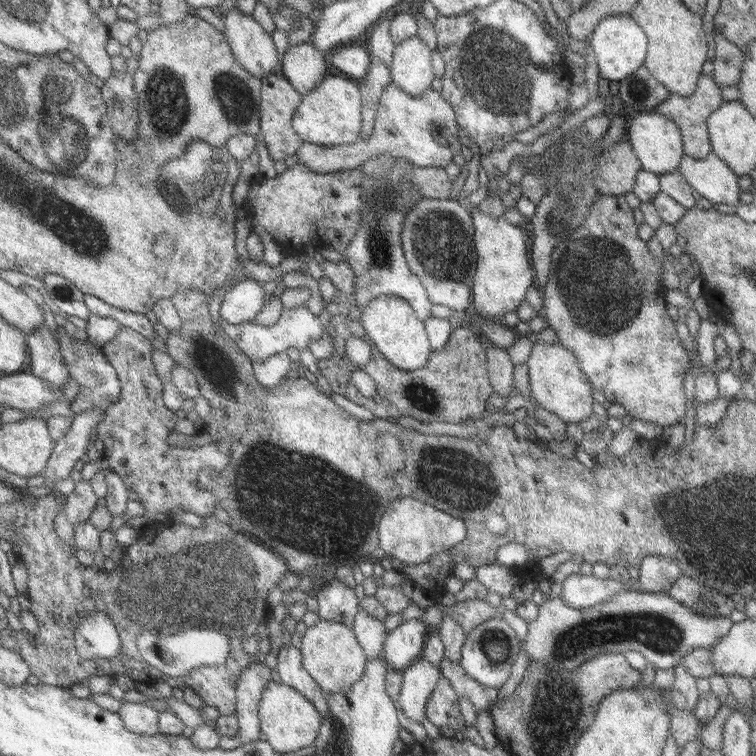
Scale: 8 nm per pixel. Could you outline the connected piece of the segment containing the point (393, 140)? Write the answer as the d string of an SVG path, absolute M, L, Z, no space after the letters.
M393 83L385 85L379 97L374 115L374 124L366 140L357 141L349 147L319 147L305 143L296 151L298 164L314 173L352 170L369 158L388 155L401 158L416 168L444 168L455 155L459 155L460 144L457 136L453 109L438 91L431 88L417 96L409 95Z

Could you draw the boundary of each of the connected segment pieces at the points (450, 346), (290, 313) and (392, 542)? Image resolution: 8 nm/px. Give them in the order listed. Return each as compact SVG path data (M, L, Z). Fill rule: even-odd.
M337 315L333 316L332 320L329 322L329 330L328 334L331 336L331 340L333 340L333 353L331 353L331 357L327 357L325 359L318 359L317 362L317 368L319 369L319 372L323 378L325 378L327 384L329 384L329 388L335 394L338 394L339 396L344 397L345 399L351 401L352 403L355 403L356 405L359 405L363 407L365 410L369 410L371 414L374 416L374 418L378 419L397 419L399 416L409 416L409 418L415 418L415 420L418 420L421 423L426 423L430 425L435 425L439 429L445 429L445 430L456 430L457 424L461 424L461 422L465 421L465 419L469 419L469 417L477 417L477 415L481 415L481 413L485 413L484 405L486 402L488 402L488 398L493 397L493 390L491 390L491 386L489 386L488 378L486 375L486 366L485 366L485 348L484 348L484 341L481 340L473 332L473 330L469 326L463 326L463 327L457 327L453 326L451 329L451 333L449 333L449 340L445 342L445 345L441 347L441 349L435 349L435 351L429 351L429 357L427 357L427 363L425 363L425 367L421 367L419 369L411 370L411 371L403 371L397 369L397 367L394 367L385 357L382 356L381 353L378 352L377 349L373 348L371 346L370 340L366 337L365 331L363 330L362 326L359 324L358 320L351 320L351 318L347 318L347 316ZM349 336L357 336L357 338L361 338L363 342L367 342L367 344L370 344L372 348L372 353L369 359L369 362L365 363L364 365L355 365L347 359L347 355L345 355L345 349L343 349L343 346L345 346L345 340L349 338ZM353 370L359 370L361 372L364 372L367 374L367 376L370 376L373 379L373 384L375 384L375 395L372 398L364 398L361 396L361 394L357 393L357 389L355 387L351 386L351 383L349 382L349 374L350 372L353 372Z
M302 304L289 309L283 308L277 322L270 327L255 322L249 326L232 325L225 319L221 321L221 325L225 334L228 334L229 338L232 338L241 347L241 350L252 358L254 363L261 363L279 351L285 351L286 348L296 348L299 351L307 349L309 342L313 342L313 340L317 340L317 336L321 336L322 320L319 315L309 312L307 306L308 304Z
M397 497L385 507L377 528L378 547L385 556L395 558L404 565L420 567L431 555L447 552L463 540L466 526L445 511L437 510L411 497Z

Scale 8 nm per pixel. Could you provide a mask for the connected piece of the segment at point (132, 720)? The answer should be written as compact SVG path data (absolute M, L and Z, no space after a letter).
M147 702L121 703L118 713L124 725L134 734L154 736L160 734L161 713Z

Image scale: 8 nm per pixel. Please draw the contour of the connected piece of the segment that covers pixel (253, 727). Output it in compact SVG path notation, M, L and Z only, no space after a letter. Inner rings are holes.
M264 659L247 668L238 679L236 692L236 715L239 723L238 736L242 744L260 740L264 735L259 709L263 693L272 682L272 669Z

